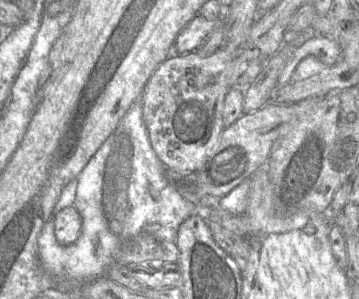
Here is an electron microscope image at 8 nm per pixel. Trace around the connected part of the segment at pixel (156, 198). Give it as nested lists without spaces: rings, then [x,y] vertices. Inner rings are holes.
[[[137,100],[79,177],[63,188],[38,237],[38,254],[44,269],[57,278],[86,282],[106,277],[108,269],[118,263],[117,250],[123,239],[145,233],[176,243],[180,225],[198,209],[170,185],[164,168],[150,143],[142,105]],[[73,205],[82,217],[82,230],[74,243],[61,245],[55,237],[55,216]]]

